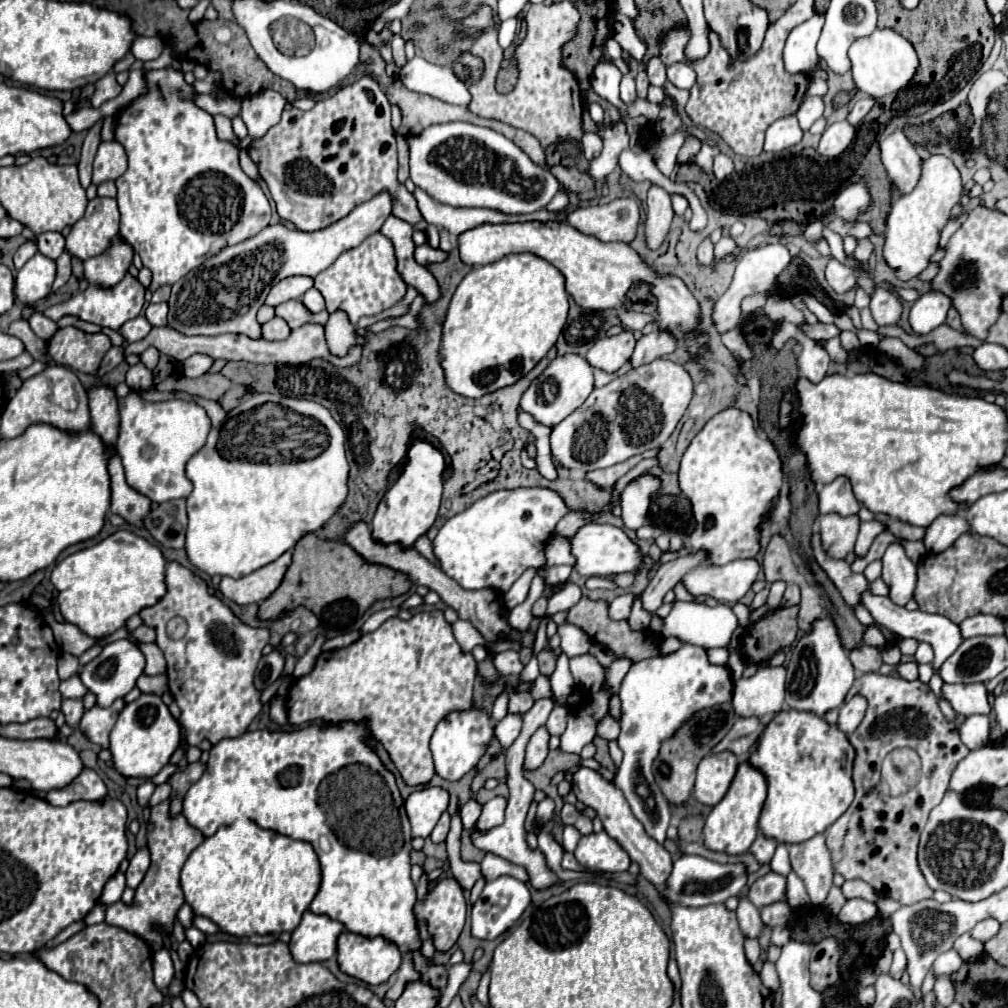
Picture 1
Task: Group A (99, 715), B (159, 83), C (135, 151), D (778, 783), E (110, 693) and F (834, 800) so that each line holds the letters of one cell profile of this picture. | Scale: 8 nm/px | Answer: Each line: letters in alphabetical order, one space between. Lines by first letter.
A
B C
D F
E

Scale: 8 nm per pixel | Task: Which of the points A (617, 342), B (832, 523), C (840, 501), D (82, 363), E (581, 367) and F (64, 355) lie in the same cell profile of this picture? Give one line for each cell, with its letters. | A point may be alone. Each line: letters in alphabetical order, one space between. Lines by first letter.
A
B
C
D F
E

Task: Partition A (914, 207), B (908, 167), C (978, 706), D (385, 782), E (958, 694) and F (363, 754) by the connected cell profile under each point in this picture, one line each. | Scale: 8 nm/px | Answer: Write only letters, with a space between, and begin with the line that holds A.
A
B
C E
D F

